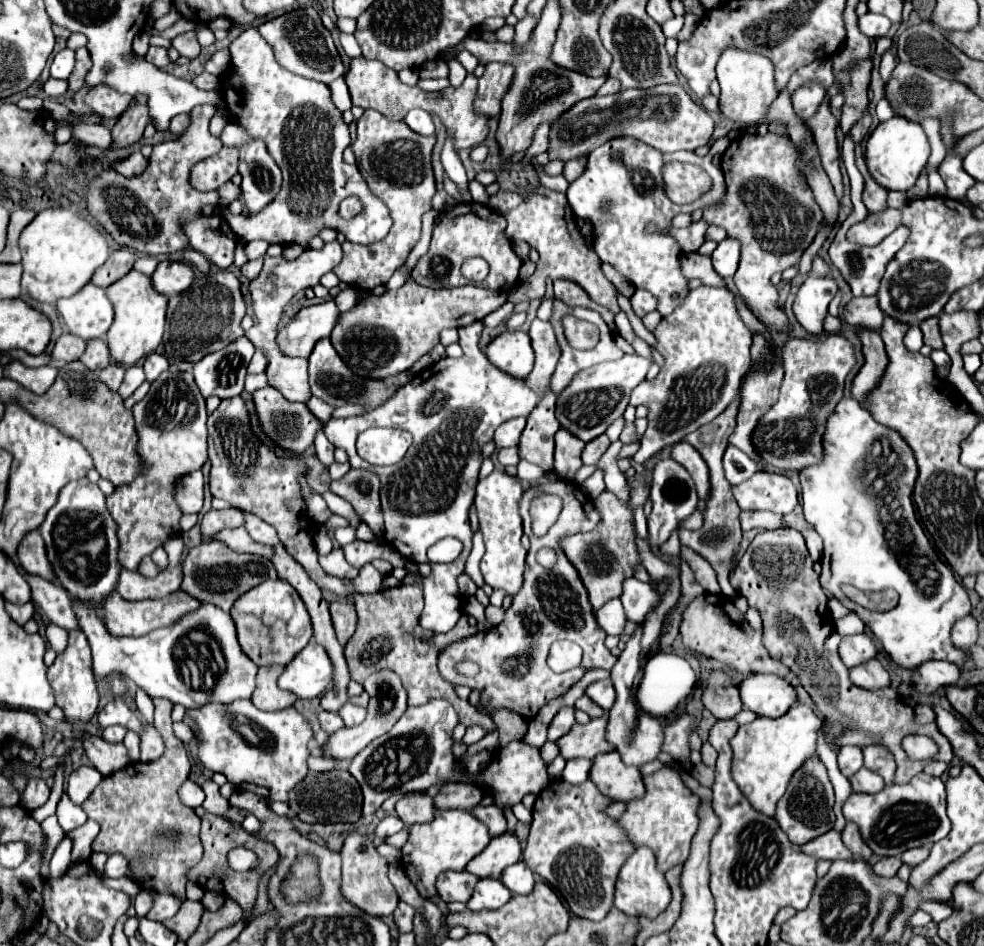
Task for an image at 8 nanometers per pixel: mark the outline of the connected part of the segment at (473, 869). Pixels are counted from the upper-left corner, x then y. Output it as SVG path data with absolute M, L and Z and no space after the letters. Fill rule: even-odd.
M502 834L490 840L490 846L486 846L486 850L482 854L478 854L478 858L474 858L474 862L470 862L470 866L466 866L466 872L478 876L478 878L500 878L502 870L506 866L512 866L520 860L520 842L514 834Z

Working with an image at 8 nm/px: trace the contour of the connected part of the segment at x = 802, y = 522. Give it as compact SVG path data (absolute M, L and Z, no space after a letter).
M798 501L798 503L799 504L796 506L795 510L791 514L784 517L786 527L791 527L796 530L808 529L810 525L804 518L802 501Z

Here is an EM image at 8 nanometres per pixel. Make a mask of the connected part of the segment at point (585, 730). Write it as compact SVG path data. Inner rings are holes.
M606 716L594 718L590 724L576 724L566 736L556 740L560 756L564 760L572 758L592 760L600 752L612 752L614 746L610 746L604 740L604 730L606 730Z

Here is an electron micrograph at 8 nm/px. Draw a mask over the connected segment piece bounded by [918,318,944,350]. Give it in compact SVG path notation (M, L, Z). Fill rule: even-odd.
M926 318L926 322L918 324L922 334L924 334L924 344L932 346L932 348L942 348L942 338L940 338L940 330L938 330L938 318Z

